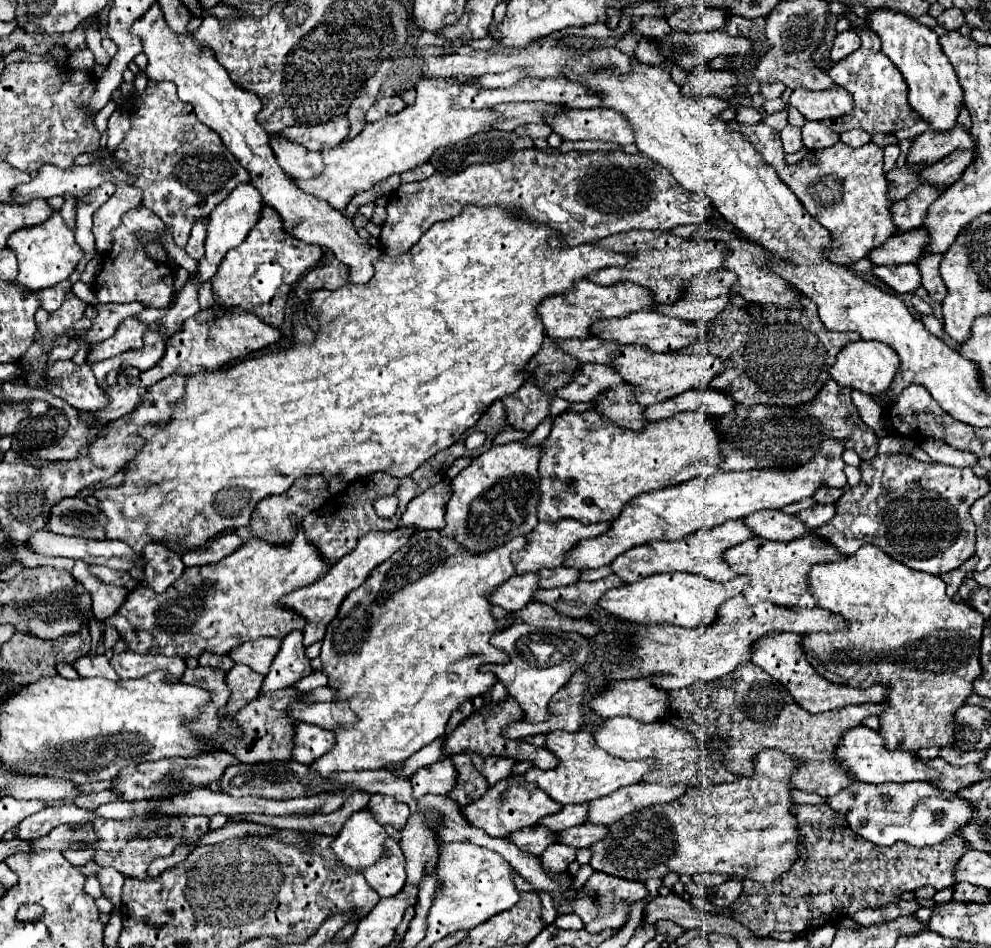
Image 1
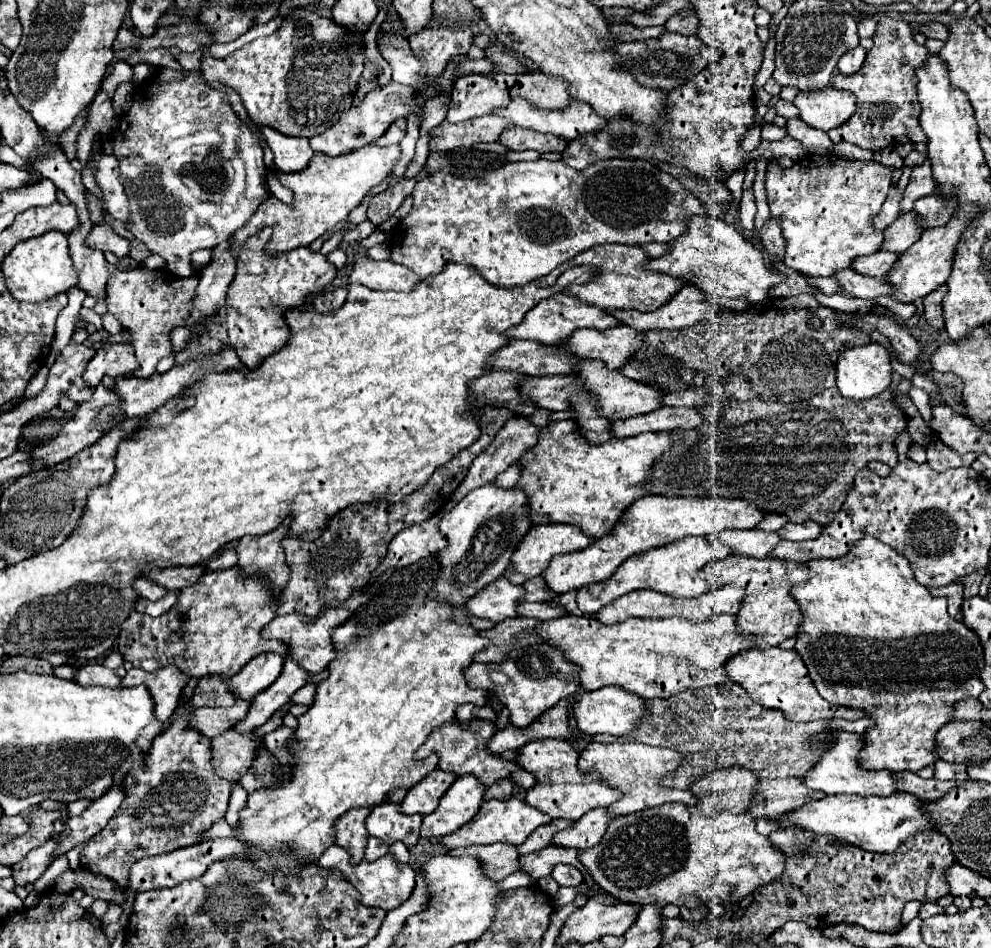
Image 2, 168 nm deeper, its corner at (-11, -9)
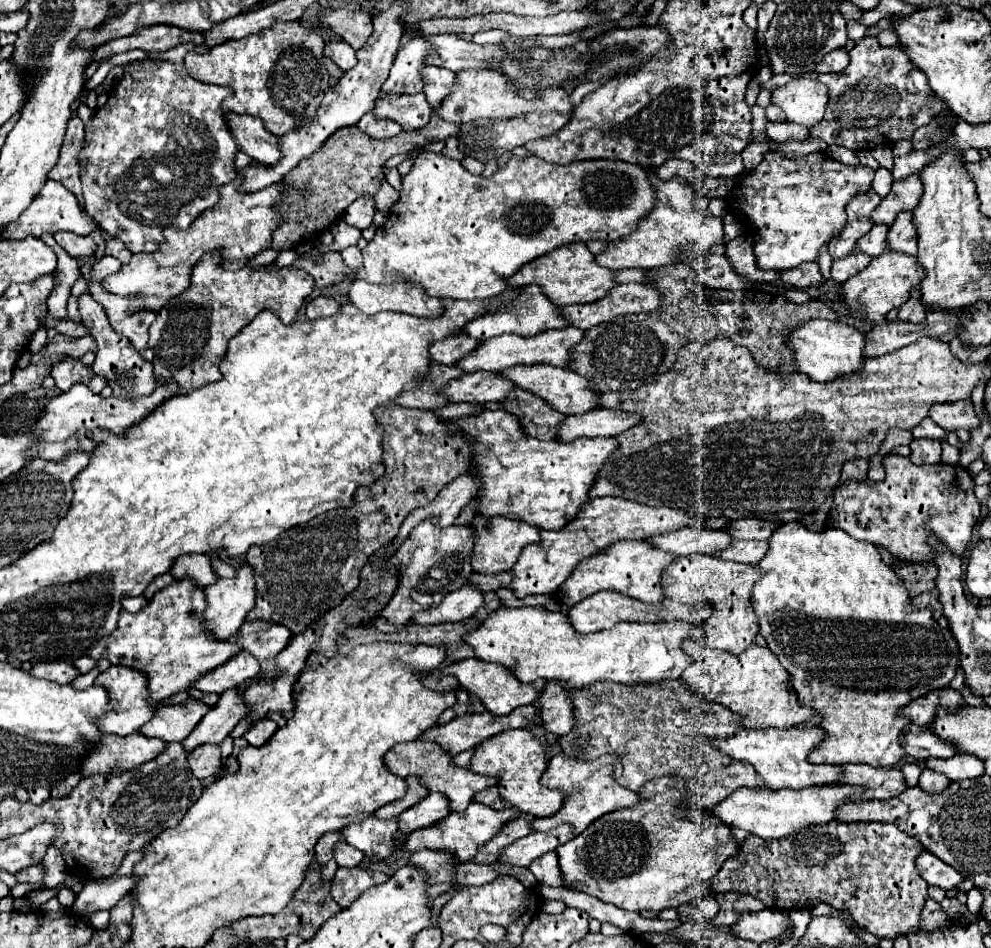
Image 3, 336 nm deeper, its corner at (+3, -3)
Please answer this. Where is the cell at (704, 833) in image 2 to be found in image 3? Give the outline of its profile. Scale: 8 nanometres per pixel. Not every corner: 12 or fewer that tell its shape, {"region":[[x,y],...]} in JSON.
{"region":[[679,777],[557,847],[565,885],[629,911],[703,899],[739,853]]}

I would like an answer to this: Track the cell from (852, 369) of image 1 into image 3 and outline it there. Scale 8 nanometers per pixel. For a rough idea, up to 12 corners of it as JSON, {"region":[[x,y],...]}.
{"region":[[847,323],[791,329],[797,369],[819,383],[863,371],[865,335]]}

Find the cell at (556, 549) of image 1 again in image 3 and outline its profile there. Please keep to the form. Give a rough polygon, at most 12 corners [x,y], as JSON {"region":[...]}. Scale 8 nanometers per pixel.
{"region":[[477,515],[473,569],[511,571],[541,529],[519,519]]}

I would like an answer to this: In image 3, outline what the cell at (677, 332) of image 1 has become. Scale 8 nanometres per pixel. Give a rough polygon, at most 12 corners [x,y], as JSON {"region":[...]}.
{"region":[[585,331],[487,339],[457,363],[467,373],[515,365],[569,367]]}

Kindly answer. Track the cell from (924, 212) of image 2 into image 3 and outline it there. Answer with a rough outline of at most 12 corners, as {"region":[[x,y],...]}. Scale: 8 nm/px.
{"region":[[901,211],[889,229],[889,249],[917,253],[913,213]]}

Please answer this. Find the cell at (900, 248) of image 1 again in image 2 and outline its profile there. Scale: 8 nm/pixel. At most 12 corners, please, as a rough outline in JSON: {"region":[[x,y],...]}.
{"region":[[879,251],[855,257],[851,269],[883,279],[895,261],[895,253]]}

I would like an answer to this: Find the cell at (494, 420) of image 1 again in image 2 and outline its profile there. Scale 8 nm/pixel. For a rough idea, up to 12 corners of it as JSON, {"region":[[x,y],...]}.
{"region":[[511,417],[399,503],[351,505],[311,543],[283,539],[279,615],[319,617],[369,583],[395,533],[437,513]]}

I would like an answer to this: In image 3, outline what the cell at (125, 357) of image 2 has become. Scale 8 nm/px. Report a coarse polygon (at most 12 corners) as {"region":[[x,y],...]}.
{"region":[[81,359],[55,363],[51,377],[61,391],[79,381],[101,393],[107,381]]}

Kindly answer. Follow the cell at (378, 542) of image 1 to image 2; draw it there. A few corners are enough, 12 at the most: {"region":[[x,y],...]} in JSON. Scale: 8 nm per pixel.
{"region":[[353,591],[319,619],[277,615],[263,637],[283,641],[307,673],[335,659],[329,629],[343,625],[373,595]]}

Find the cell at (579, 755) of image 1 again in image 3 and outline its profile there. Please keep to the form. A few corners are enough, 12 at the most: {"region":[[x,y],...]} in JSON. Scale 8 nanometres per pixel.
{"region":[[527,729],[477,747],[471,771],[497,777],[501,797],[551,817],[563,791],[541,785],[545,747]]}

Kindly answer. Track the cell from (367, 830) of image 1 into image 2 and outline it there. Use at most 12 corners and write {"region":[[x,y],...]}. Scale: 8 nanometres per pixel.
{"region":[[369,837],[365,857],[377,861],[387,853],[387,845]]}

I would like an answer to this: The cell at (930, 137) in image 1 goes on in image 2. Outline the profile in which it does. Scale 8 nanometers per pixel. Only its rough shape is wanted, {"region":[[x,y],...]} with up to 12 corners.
{"region":[[929,159],[911,171],[903,191],[901,215],[913,209],[919,197],[935,191]]}

